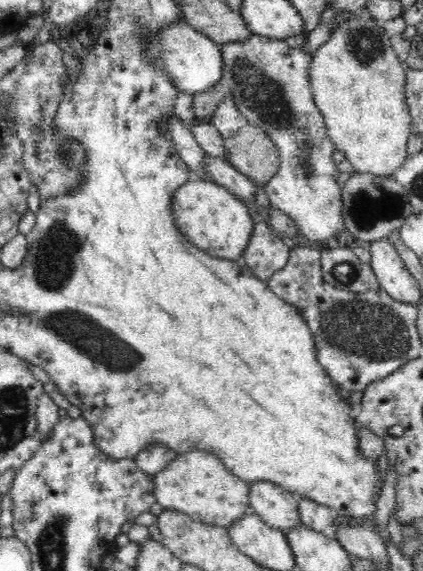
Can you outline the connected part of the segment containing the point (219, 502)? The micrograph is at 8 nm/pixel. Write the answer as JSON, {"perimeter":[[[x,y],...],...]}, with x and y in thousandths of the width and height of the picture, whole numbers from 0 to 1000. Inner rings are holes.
{"perimeter":[[[454,786],[437,797],[416,795],[388,823],[359,834],[369,879],[395,893],[440,898],[468,914],[541,926],[551,914],[593,897],[589,846],[541,827],[501,793]]]}

